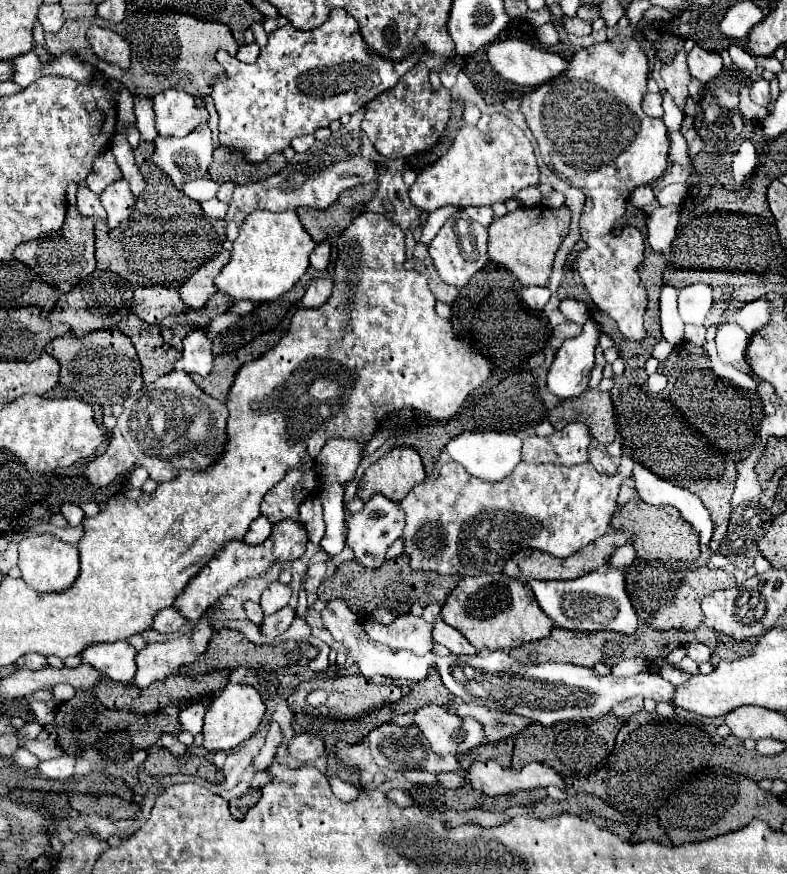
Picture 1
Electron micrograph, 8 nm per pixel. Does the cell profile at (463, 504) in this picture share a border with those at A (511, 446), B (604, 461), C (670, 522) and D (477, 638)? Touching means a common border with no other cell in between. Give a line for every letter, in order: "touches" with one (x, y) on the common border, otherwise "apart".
A: touches (479, 477)
B: touches (599, 471)
C: touches (611, 518)
D: touches (481, 574)

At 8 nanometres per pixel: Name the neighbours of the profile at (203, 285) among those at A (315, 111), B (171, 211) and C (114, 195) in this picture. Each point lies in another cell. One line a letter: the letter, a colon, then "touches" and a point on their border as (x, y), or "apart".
A: apart
B: touches (199, 267)
C: apart

